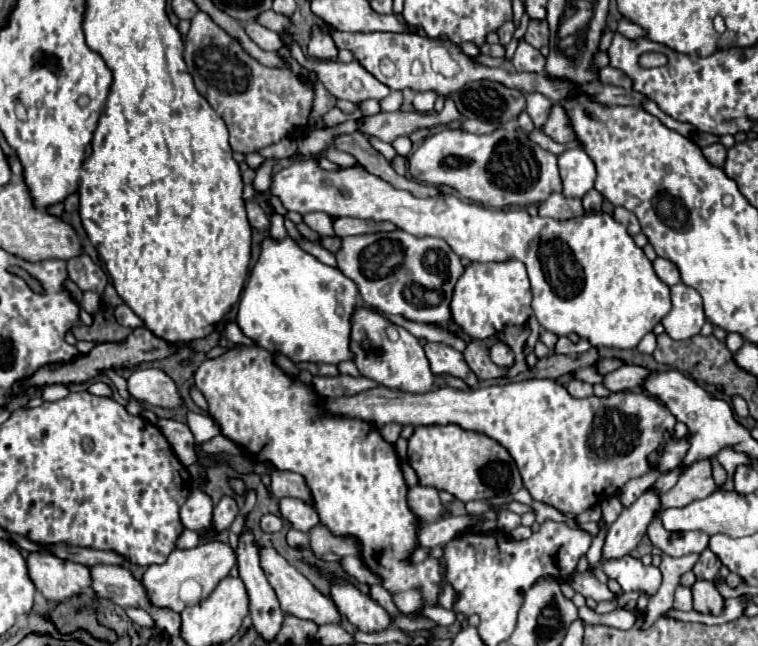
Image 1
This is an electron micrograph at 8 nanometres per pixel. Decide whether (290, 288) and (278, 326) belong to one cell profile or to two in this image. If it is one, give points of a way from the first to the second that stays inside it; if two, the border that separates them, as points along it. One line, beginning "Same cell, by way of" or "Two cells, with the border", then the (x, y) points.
Same cell, by way of (268, 315)

